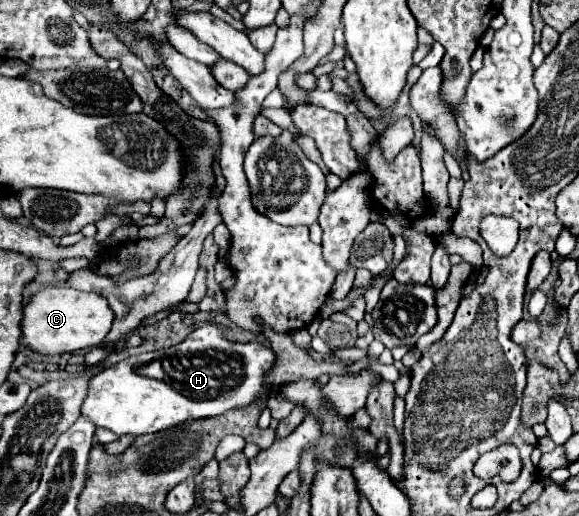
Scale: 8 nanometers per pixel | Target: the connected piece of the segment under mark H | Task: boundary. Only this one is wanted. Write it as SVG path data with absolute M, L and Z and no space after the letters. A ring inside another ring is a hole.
M206 323L206 325L194 329L178 345L172 345L166 349L154 349L154 351L136 355L136 357L128 357L124 361L118 361L106 369L102 369L100 373L92 375L92 379L88 379L88 395L82 403L80 415L84 419L90 419L96 427L110 429L118 435L130 433L134 437L164 431L168 427L174 427L174 425L180 425L180 423L192 421L192 419L218 417L218 415L226 413L228 409L246 407L260 395L262 383L264 383L262 375L268 371L268 367L272 367L272 361L274 361L274 353L270 347L264 347L260 343L244 343L244 345L230 343L222 337L220 327L216 327L214 323ZM154 359L162 361L164 371L166 371L164 379L150 379L150 377L140 375L140 367L148 365Z

